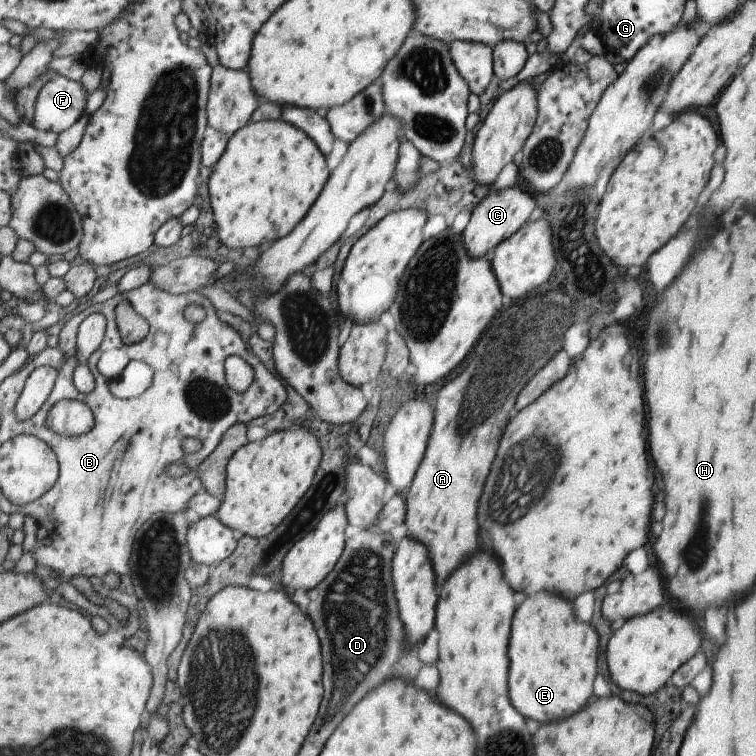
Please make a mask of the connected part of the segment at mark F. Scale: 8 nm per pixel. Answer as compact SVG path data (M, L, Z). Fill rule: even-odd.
M54 76L39 91L31 124L45 132L68 131L87 112L89 95L80 81Z

